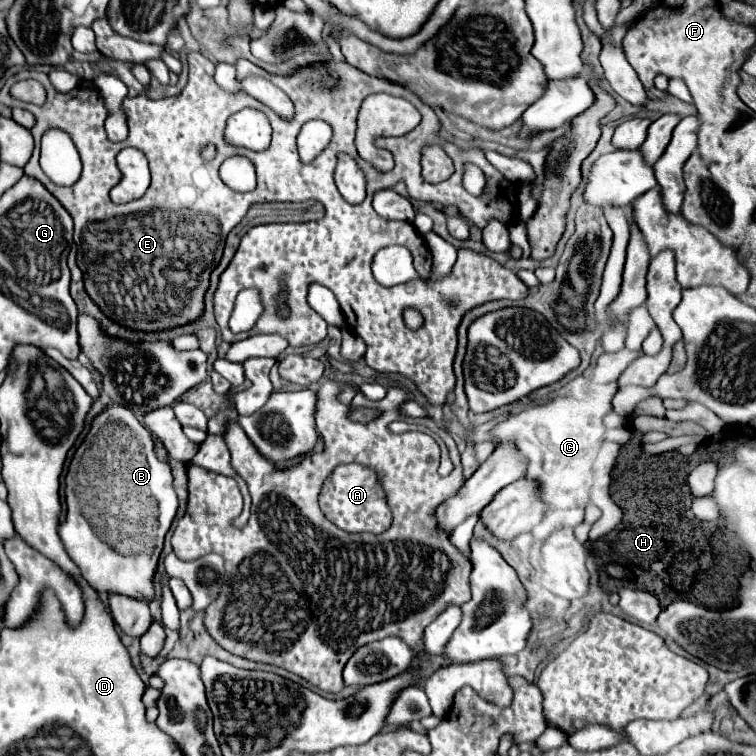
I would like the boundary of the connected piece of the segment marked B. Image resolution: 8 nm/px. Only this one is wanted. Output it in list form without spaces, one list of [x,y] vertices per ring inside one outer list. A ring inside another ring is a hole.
[[[109,405],[105,407],[91,423],[91,429],[87,433],[87,437],[83,439],[83,443],[79,445],[79,449],[75,451],[73,459],[71,459],[71,465],[69,465],[69,471],[65,475],[65,503],[67,503],[67,517],[65,521],[59,523],[59,537],[63,541],[63,547],[67,551],[67,555],[71,557],[71,561],[79,567],[81,571],[81,577],[93,585],[97,591],[119,591],[123,595],[129,595],[129,597],[145,597],[147,601],[153,599],[153,585],[151,585],[151,579],[153,579],[153,573],[155,573],[155,567],[157,567],[157,559],[159,559],[159,553],[163,549],[163,539],[165,539],[165,533],[169,531],[171,527],[171,521],[175,519],[177,515],[177,495],[173,491],[173,475],[171,475],[171,469],[169,465],[161,463],[159,459],[155,459],[155,451],[153,451],[153,439],[151,439],[151,433],[145,429],[145,425],[135,417],[133,411],[129,411],[127,407],[123,405]]]

